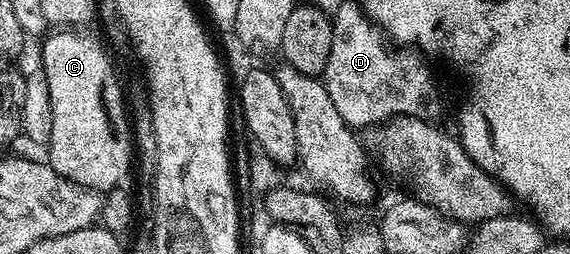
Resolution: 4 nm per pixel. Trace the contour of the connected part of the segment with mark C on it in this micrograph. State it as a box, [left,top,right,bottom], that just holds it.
[41,30,131,194]

